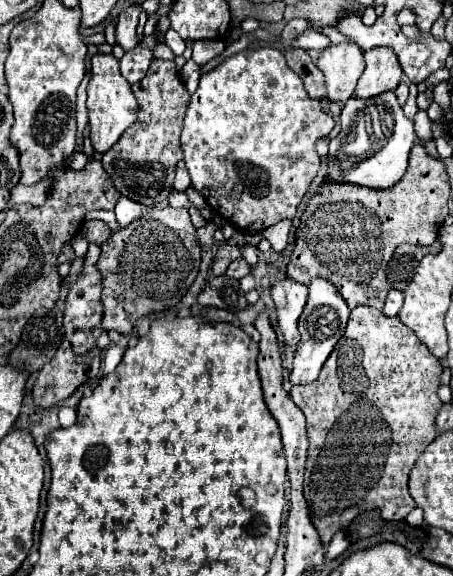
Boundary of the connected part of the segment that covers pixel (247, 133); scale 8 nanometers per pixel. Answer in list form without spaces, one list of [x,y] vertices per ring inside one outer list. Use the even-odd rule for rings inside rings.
[[[259,47],[259,49],[245,49],[245,51],[239,51],[231,57],[227,57],[225,61],[221,61],[213,71],[201,75],[199,79],[199,87],[197,91],[191,95],[191,103],[187,107],[187,113],[185,113],[185,127],[183,127],[183,133],[181,133],[181,149],[183,149],[183,161],[191,173],[191,187],[195,191],[199,191],[207,205],[219,215],[223,217],[225,221],[229,221],[233,227],[237,227],[239,231],[245,231],[245,233],[259,233],[279,221],[285,221],[285,219],[293,219],[295,217],[295,209],[299,205],[299,201],[303,199],[309,183],[313,181],[313,177],[317,175],[319,171],[319,155],[315,151],[315,141],[323,135],[329,135],[335,127],[335,121],[331,115],[327,115],[319,101],[315,99],[309,99],[305,87],[303,87],[303,81],[299,79],[299,75],[295,71],[291,71],[285,63],[285,57],[279,49],[275,47]]]

